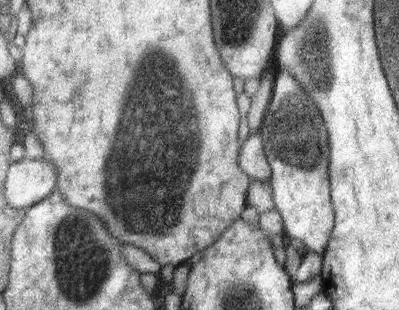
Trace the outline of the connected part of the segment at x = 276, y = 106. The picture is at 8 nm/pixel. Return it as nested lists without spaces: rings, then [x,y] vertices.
[[[279,70],[275,86],[275,96],[262,128],[267,154],[271,161],[274,175],[273,188],[277,207],[285,217],[286,233],[291,238],[298,238],[307,243],[312,252],[325,254],[331,244],[334,230],[337,228],[337,211],[333,200],[331,184],[331,160],[333,154],[329,142],[329,130],[323,118],[323,112],[315,100],[303,90],[299,80],[291,70]]]

